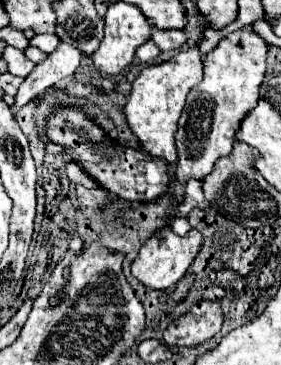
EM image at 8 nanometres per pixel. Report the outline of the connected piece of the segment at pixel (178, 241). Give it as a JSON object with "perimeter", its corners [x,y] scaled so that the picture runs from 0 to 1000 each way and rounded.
{"perimeter":[[[680,627],[658,649],[637,649],[616,633],[580,633],[580,644],[544,644],[509,671],[488,710],[466,721],[466,753],[495,764],[495,775],[509,775],[523,792],[573,792],[573,797],[609,792],[637,764],[651,764],[694,699],[708,693],[715,671],[722,671],[722,649],[701,627]]]}

